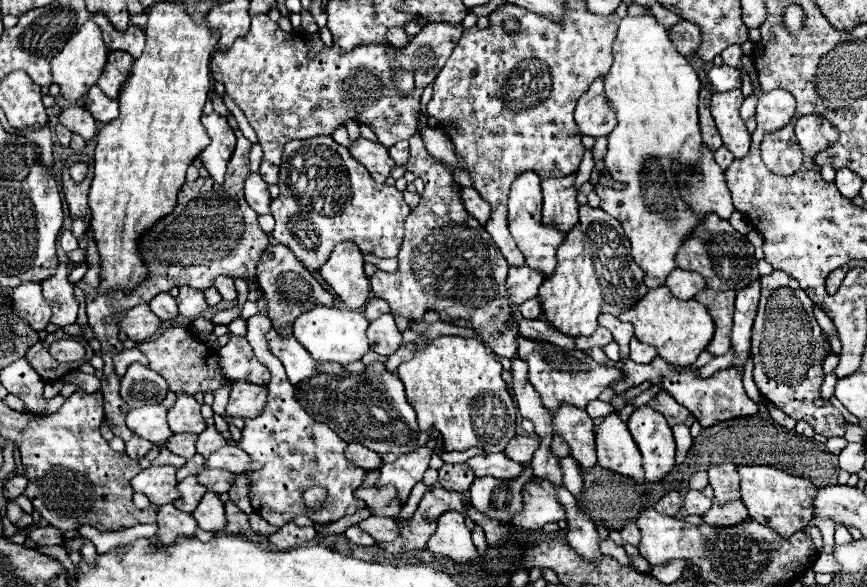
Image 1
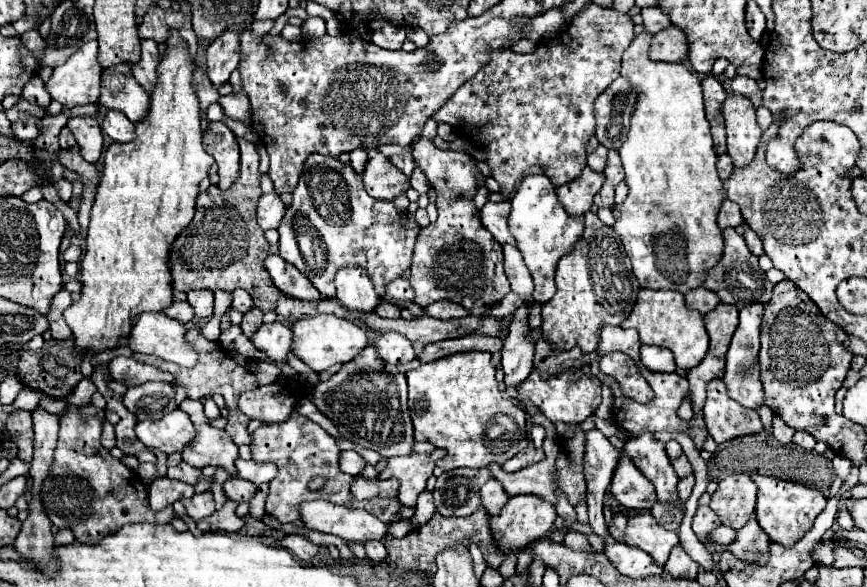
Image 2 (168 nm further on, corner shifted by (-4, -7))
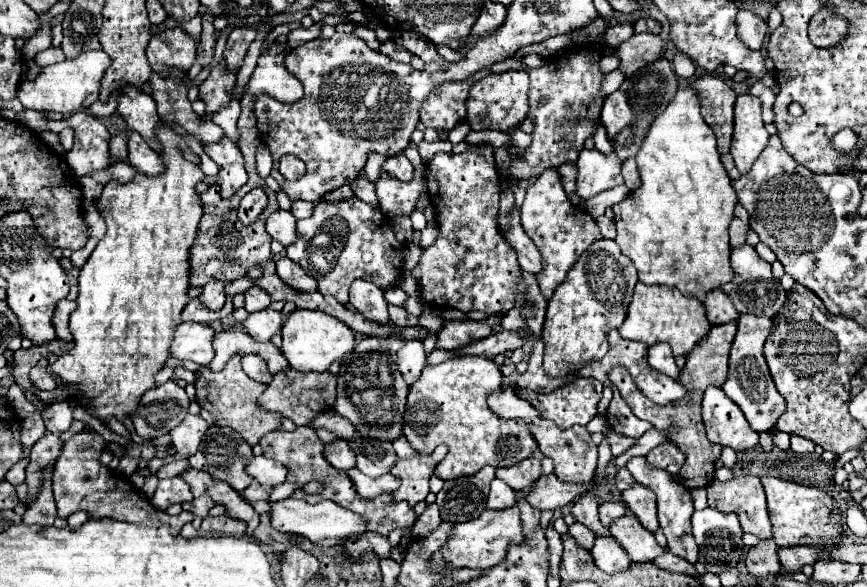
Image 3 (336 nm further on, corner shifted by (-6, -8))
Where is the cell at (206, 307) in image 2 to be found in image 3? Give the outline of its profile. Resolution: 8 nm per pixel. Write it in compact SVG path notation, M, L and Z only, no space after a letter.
M211 280L211 284L203 286L203 292L199 294L199 300L209 310L221 310L223 304L225 304L223 284L219 284L219 280Z

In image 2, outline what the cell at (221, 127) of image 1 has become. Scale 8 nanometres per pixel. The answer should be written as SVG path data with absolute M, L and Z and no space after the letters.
M213 121L203 135L203 143L219 165L219 189L229 189L239 179L239 145L233 131L225 123Z

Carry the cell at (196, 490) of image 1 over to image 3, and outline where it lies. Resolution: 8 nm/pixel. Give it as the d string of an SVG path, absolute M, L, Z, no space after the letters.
M203 494L203 496L199 496L199 498L195 498L195 500L191 502L191 512L193 512L195 516L205 518L213 506L215 506L215 502L211 500L211 496L209 496L209 494Z

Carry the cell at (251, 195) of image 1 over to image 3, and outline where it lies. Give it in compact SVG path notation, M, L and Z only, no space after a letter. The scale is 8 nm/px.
M279 208L267 218L265 228L271 238L279 240L283 246L289 246L291 242L295 242L295 222L297 218L291 212Z

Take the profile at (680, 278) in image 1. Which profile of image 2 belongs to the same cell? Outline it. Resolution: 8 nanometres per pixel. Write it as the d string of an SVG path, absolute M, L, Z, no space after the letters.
M697 287L685 295L685 303L689 309L695 309L701 315L707 315L709 311L713 311L721 303L721 299L717 299L717 295L713 291L709 291L705 287Z

